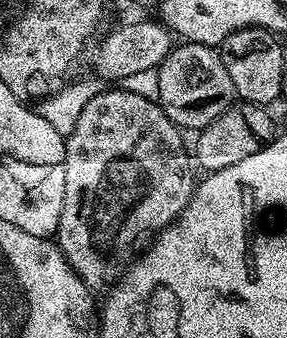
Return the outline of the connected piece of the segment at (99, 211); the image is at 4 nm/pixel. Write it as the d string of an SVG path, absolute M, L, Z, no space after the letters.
M125 86L105 88L105 92L87 97L73 132L65 139L62 163L66 170L66 198L55 234L78 278L93 290L111 285L161 230L177 220L186 210L194 187L194 164L189 149L184 149L185 133L170 122L163 107L155 99L134 94Z

